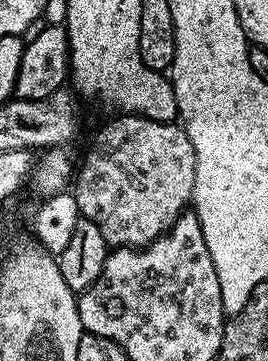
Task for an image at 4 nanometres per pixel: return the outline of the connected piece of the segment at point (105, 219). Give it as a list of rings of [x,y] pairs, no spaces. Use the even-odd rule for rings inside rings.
[[[125,113],[114,118],[118,119],[104,124],[95,133],[82,159],[82,168],[79,171],[77,168],[72,196],[78,203],[79,216],[100,225],[100,233],[104,233],[107,245],[137,249],[159,239],[191,206],[196,181],[196,153],[185,127],[177,122],[161,123],[142,115]]]

